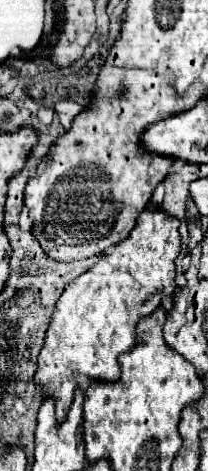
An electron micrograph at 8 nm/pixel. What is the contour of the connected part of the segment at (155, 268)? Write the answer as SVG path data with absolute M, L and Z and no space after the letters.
M160 207L144 209L138 217L136 227L122 243L110 249L110 253L100 255L96 265L92 265L92 269L88 269L78 279L66 285L52 313L50 327L46 331L46 341L38 355L38 371L34 375L34 379L42 383L44 395L56 399L58 421L64 421L74 401L74 389L78 387L78 381L84 375L90 379L106 379L106 381L116 381L120 377L118 355L126 353L136 345L136 339L134 339L136 323L140 321L140 317L150 315L160 305L164 295L174 293L174 287L176 287L174 259L178 257L178 249L180 249L178 227L180 227L180 219L164 213Z

